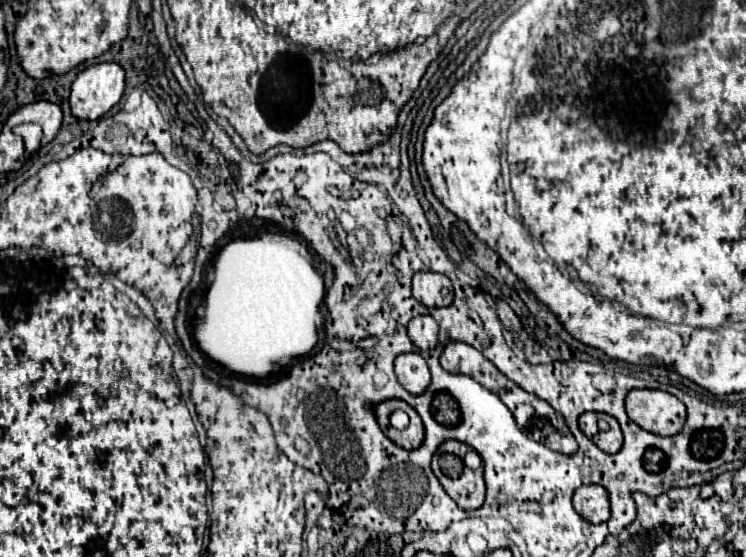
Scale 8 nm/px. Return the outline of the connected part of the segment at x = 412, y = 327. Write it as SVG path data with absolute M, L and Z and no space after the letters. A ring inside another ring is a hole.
M416 316L408 324L408 336L420 350L430 350L438 342L438 324L432 316Z

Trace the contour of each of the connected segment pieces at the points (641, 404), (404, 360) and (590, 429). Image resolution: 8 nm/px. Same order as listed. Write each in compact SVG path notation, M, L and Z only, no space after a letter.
M630 390L626 414L640 428L658 436L674 436L686 422L686 406L662 390Z
M418 352L398 354L394 360L394 372L398 382L410 394L422 394L430 384L430 370L426 360Z
M584 412L580 416L580 430L604 452L614 454L622 448L620 424L604 412Z

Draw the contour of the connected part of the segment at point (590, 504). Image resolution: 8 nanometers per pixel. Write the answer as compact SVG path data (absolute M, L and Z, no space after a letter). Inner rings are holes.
M598 484L580 486L574 492L574 508L584 520L592 524L606 522L610 518L608 490L604 490L604 486L598 486Z

